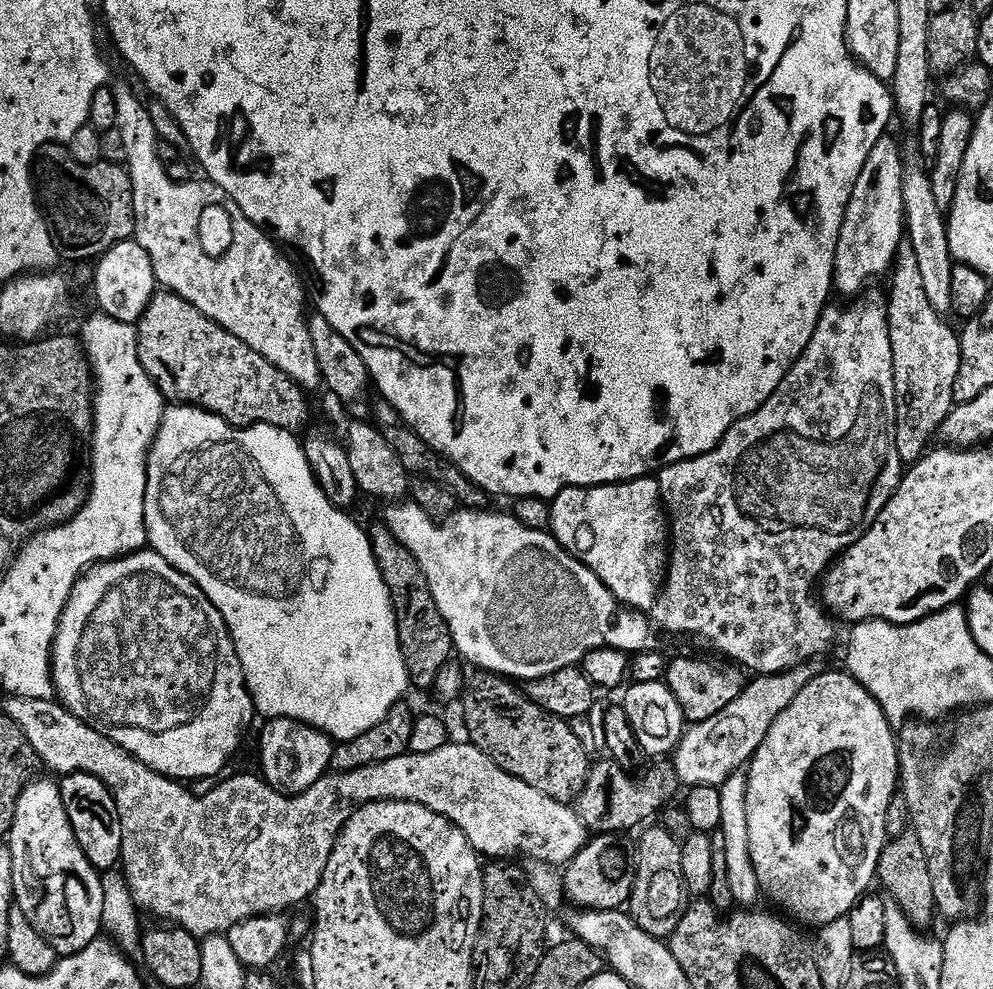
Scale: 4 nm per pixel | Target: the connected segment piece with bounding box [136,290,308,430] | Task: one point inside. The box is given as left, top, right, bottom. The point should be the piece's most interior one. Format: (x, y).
(193, 361)

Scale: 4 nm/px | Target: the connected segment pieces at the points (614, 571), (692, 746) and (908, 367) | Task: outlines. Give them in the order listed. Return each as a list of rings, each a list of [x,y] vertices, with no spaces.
[[[659,479],[567,488],[554,497],[550,507],[552,535],[598,574],[617,601],[634,610],[657,607],[670,563],[670,517],[662,503]]]
[[[815,663],[799,664],[785,672],[760,674],[756,681],[745,683],[742,694],[726,706],[720,714],[701,724],[692,724],[680,740],[674,753],[674,767],[680,782],[686,786],[724,786],[724,783],[755,756],[774,722],[806,690],[806,686],[818,675]]]
[[[905,251],[899,257],[898,265],[895,267],[896,281],[892,284],[892,296],[890,292],[890,303],[888,304],[888,325],[890,326],[890,342],[892,343],[892,353],[894,354],[894,382],[896,383],[896,441],[898,442],[898,454],[901,461],[905,465],[911,466],[920,459],[920,455],[916,452],[918,448],[918,428],[928,430],[929,434],[935,437],[937,435],[940,424],[943,423],[954,407],[952,399],[956,396],[956,379],[960,376],[960,366],[962,370],[962,349],[961,337],[956,336],[956,332],[947,324],[945,313],[939,312],[938,309],[932,305],[932,293],[930,288],[924,284],[922,274],[919,272],[919,264],[916,261],[915,254],[911,251]]]

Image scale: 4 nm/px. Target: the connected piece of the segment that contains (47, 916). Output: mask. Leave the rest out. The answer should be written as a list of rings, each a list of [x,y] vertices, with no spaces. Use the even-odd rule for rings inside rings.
[[[34,779],[20,792],[16,813],[12,819],[12,831],[8,833],[6,843],[12,855],[15,903],[22,908],[56,953],[66,957],[82,951],[87,944],[94,942],[101,935],[103,882],[101,873],[97,872],[96,867],[86,858],[70,826],[66,806],[60,797],[59,783],[55,779],[53,781],[42,779]]]

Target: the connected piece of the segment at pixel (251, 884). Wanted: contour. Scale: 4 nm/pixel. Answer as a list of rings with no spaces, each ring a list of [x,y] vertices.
[[[55,699],[41,700],[38,704],[9,704],[8,702],[8,708],[3,711],[3,715],[8,716],[20,727],[20,732],[29,739],[30,745],[37,752],[40,763],[45,769],[53,768],[54,771],[60,772],[59,774],[85,772],[101,780],[112,791],[112,796],[116,799],[116,805],[118,806],[120,821],[122,822],[122,834],[124,835],[124,843],[126,845],[126,864],[128,860],[126,873],[134,900],[141,909],[149,908],[154,915],[161,916],[159,918],[161,921],[171,922],[173,925],[182,927],[188,932],[195,932],[197,934],[226,934],[231,928],[238,926],[238,922],[246,922],[255,916],[280,914],[288,910],[284,908],[292,908],[295,904],[302,903],[307,896],[308,899],[315,897],[316,887],[322,882],[324,871],[330,862],[330,854],[336,845],[336,839],[340,837],[340,833],[343,832],[348,824],[348,819],[352,816],[352,813],[362,807],[363,804],[371,804],[373,800],[413,800],[416,804],[425,804],[426,807],[434,810],[440,816],[445,816],[447,820],[452,821],[456,827],[464,831],[467,840],[470,841],[472,848],[476,852],[483,857],[494,860],[510,860],[516,858],[512,856],[516,856],[520,852],[540,862],[550,862],[552,864],[566,866],[575,859],[590,839],[590,831],[588,832],[583,820],[574,811],[570,810],[571,807],[567,803],[552,799],[552,797],[544,794],[544,792],[540,792],[540,790],[530,786],[526,781],[518,779],[515,773],[512,773],[509,769],[505,768],[504,770],[499,768],[491,760],[493,757],[483,747],[477,746],[472,742],[467,742],[468,744],[451,742],[446,746],[442,746],[441,749],[434,750],[433,753],[414,753],[409,751],[405,756],[390,758],[389,761],[362,766],[360,769],[350,770],[349,772],[333,771],[331,774],[322,777],[314,786],[310,786],[310,790],[295,794],[281,792],[280,789],[273,788],[265,779],[263,779],[261,784],[256,784],[260,777],[259,775],[255,775],[253,780],[239,780],[236,774],[232,774],[229,775],[228,780],[224,778],[219,781],[220,792],[240,792],[240,808],[232,808],[232,804],[228,804],[228,796],[209,796],[206,791],[203,794],[194,794],[192,796],[124,796],[124,792],[176,792],[176,788],[172,788],[176,781],[173,780],[170,784],[164,784],[164,779],[156,780],[156,774],[152,776],[152,773],[155,772],[154,769],[151,768],[148,772],[144,772],[144,767],[140,768],[143,764],[140,760],[136,764],[132,764],[132,759],[128,760],[131,754],[128,753],[128,755],[124,756],[126,749],[123,752],[116,752],[116,748],[112,748],[114,742],[112,741],[111,744],[108,744],[110,738],[103,736],[98,730],[92,729],[91,732],[88,732],[88,729],[91,727],[89,724],[84,728],[80,728],[80,723],[76,724],[79,718],[72,712],[64,716],[64,713],[68,709],[66,708],[63,712],[60,712],[60,709],[63,707],[63,703],[57,702]]]

